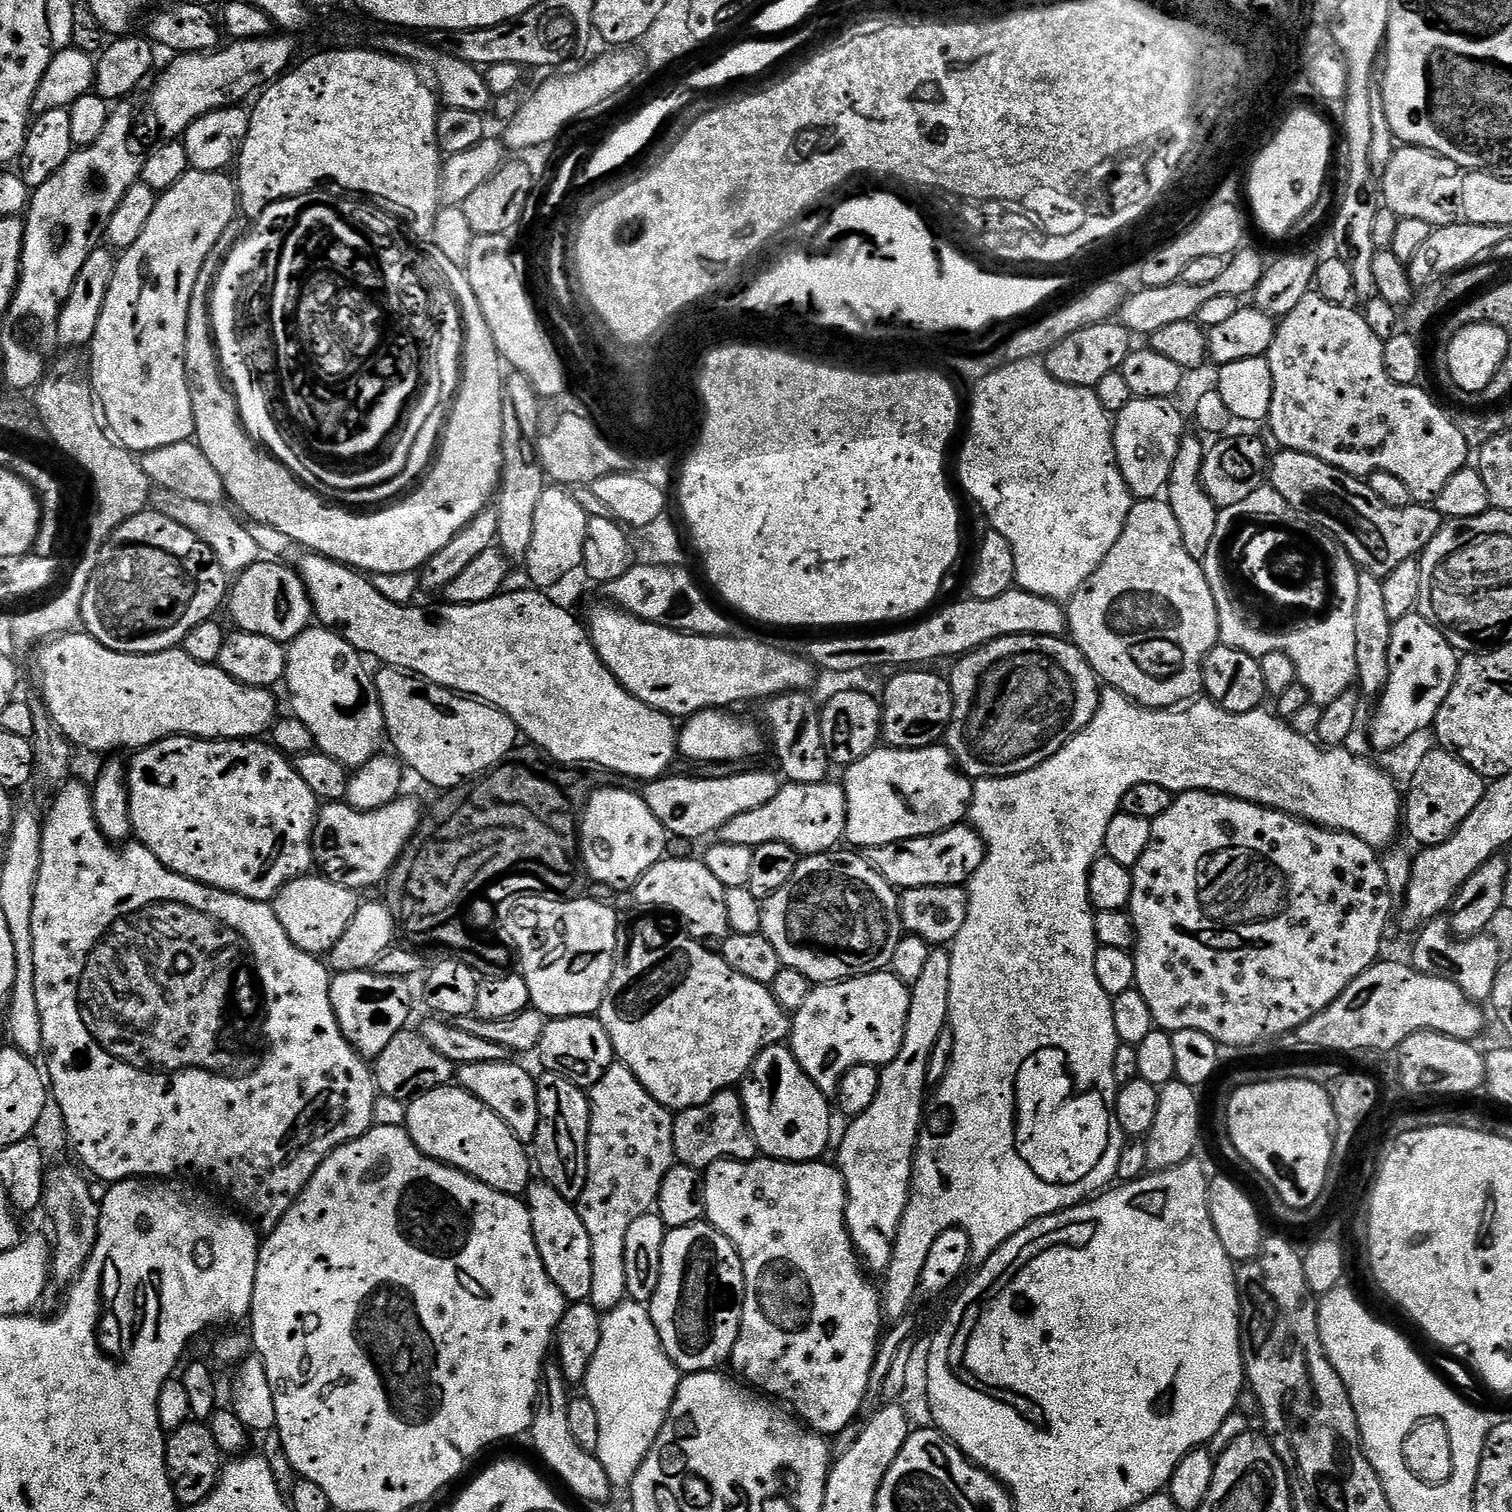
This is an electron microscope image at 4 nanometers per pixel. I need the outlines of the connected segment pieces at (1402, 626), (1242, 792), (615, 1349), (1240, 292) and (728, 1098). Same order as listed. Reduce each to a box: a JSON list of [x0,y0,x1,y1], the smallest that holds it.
[[1372,614,1458,752],[882,687,1402,1322],[582,1299,682,1486],[1118,247,1266,338],[674,1090,758,1170]]

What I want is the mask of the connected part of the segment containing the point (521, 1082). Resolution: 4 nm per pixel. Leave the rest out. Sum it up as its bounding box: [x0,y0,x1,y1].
[454,1059,540,1146]

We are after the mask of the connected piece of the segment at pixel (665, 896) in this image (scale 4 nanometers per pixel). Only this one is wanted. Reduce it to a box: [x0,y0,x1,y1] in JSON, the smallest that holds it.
[634,859,732,942]

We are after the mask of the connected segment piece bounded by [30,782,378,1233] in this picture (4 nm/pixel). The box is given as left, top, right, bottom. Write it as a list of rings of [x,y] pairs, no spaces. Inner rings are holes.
[[[67,783],[51,804],[52,809],[48,817],[43,817],[40,829],[42,862],[38,866],[34,915],[30,921],[30,930],[34,930],[34,990],[42,1014],[50,1096],[64,1115],[64,1128],[72,1139],[72,1148],[81,1160],[79,1163],[89,1173],[92,1171],[98,1179],[107,1182],[137,1178],[192,1178],[188,1176],[209,1180],[226,1195],[233,1196],[245,1208],[243,1211],[261,1229],[264,1227],[265,1233],[272,1232],[286,1210],[294,1206],[310,1178],[314,1178],[324,1159],[338,1146],[366,1134],[374,1124],[372,1115],[378,1095],[376,1077],[369,1061],[357,1052],[338,1026],[330,1002],[333,973],[329,965],[321,957],[312,956],[290,942],[290,934],[282,930],[282,922],[278,922],[271,903],[223,892],[172,872],[142,843],[128,842],[117,846],[107,840],[102,830],[98,830],[92,793],[87,783]]]

